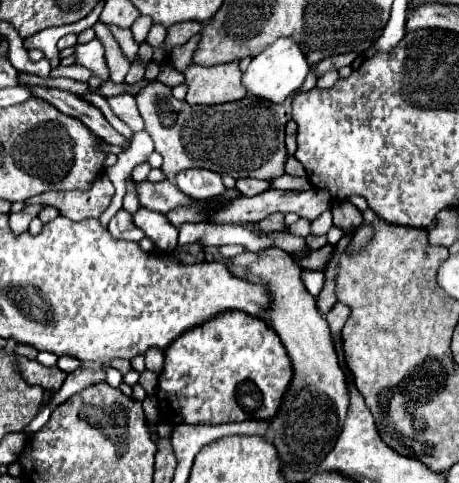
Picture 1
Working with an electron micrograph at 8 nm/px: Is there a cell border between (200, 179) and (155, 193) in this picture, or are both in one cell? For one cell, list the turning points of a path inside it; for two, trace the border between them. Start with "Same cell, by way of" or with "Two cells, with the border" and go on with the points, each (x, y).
Two cells, with the border (173, 179), (173, 183), (177, 186), (177, 189), (180, 189), (181, 193), (184, 193), (186, 196), (189, 196), (190, 198), (193, 198), (195, 201)

